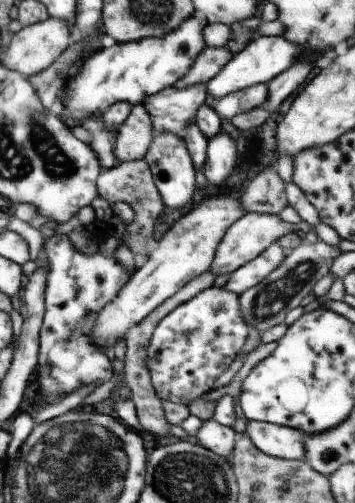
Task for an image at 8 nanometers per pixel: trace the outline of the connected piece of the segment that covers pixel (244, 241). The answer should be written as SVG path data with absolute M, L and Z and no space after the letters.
M247 212L243 214L235 223L232 223L223 234L219 245L216 247L216 252L214 253L209 271L215 275L221 275L222 273L230 274L238 267L251 261L256 255L259 255L268 245L277 242L282 235L293 232L295 230L294 226L295 225L289 227L287 222L279 219L277 214L265 214L262 212Z

